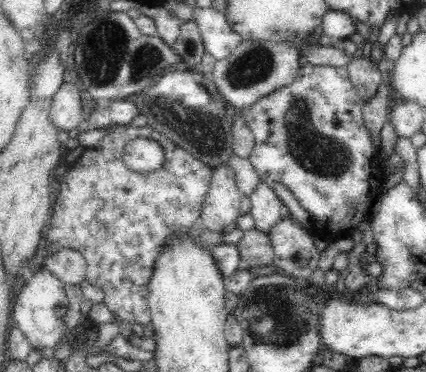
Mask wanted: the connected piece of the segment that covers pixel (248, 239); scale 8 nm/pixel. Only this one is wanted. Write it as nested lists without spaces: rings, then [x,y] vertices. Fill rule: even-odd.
[[[258,229],[245,230],[237,243],[241,266],[252,268],[273,263],[274,251],[269,234]]]

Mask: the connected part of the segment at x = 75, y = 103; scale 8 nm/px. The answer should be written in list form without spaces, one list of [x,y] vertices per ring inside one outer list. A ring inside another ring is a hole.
[[[63,83],[60,86],[54,94],[50,115],[58,130],[72,130],[84,121],[80,90],[74,84]]]

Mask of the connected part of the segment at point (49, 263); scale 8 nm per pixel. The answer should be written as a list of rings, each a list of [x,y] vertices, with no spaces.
[[[61,248],[55,253],[46,255],[43,266],[63,283],[81,284],[85,280],[87,262],[84,255],[77,250]]]

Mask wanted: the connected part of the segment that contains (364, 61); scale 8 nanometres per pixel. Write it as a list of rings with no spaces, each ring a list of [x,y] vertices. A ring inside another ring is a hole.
[[[360,53],[346,66],[349,80],[354,86],[359,98],[368,103],[378,91],[383,76],[378,64],[370,58],[362,58]]]

